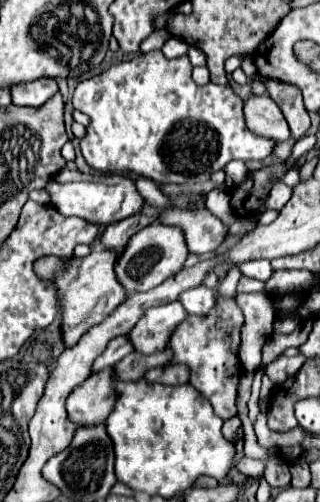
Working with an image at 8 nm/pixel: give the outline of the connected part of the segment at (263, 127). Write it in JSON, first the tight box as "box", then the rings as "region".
{"box":[244,95,290,141],"region":[[[252,95],[244,101],[246,125],[252,133],[262,135],[272,141],[286,141],[290,137],[288,123],[280,111],[280,107],[268,95]]]}

